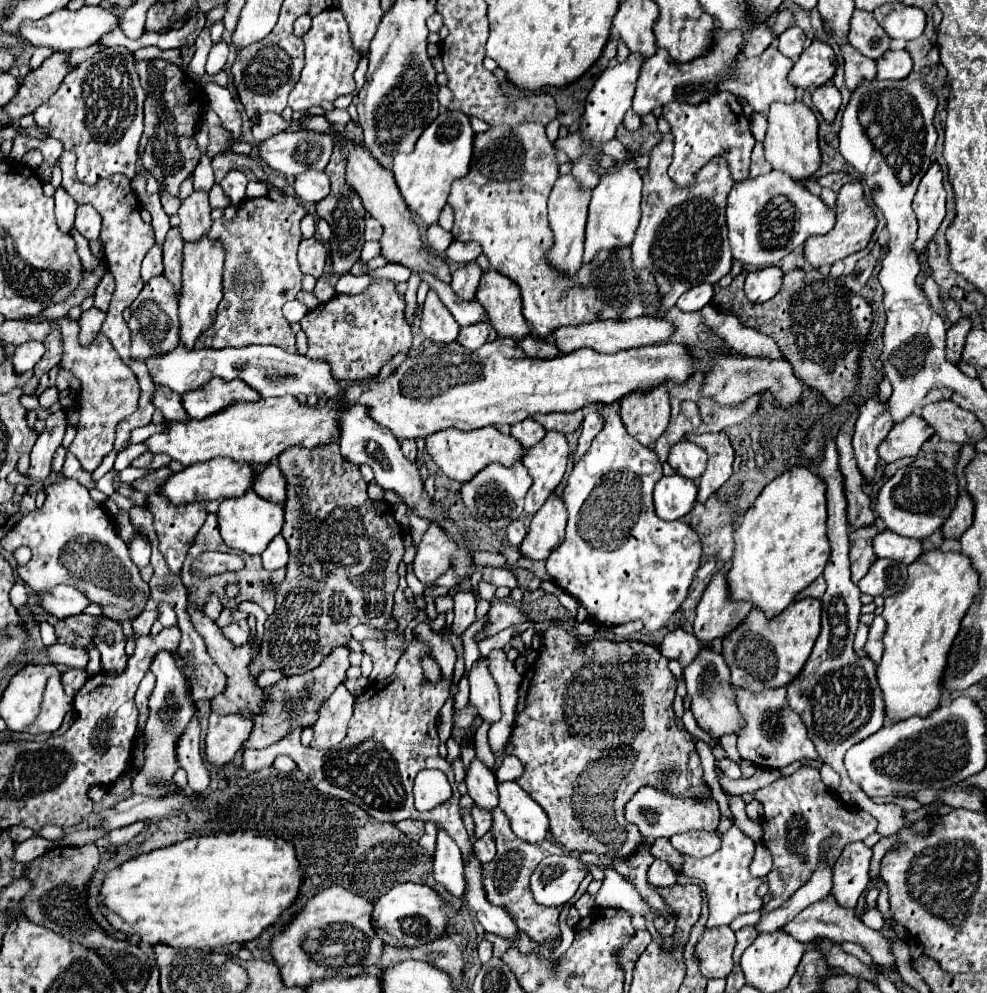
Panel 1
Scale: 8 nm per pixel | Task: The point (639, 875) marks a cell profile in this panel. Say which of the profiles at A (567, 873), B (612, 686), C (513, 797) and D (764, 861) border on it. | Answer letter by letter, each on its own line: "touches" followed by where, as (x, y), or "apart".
A: apart
B: touches (629, 856)
C: apart
D: apart

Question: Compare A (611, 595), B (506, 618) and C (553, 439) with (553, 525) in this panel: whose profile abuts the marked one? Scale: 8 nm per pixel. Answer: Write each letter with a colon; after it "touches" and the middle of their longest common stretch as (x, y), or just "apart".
A: touches (565, 527)
B: apart
C: touches (543, 502)

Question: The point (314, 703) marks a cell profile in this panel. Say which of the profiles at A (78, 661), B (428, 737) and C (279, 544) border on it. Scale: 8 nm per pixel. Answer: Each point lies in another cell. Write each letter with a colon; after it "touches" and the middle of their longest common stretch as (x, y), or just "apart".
A: apart
B: touches (275, 742)
C: apart

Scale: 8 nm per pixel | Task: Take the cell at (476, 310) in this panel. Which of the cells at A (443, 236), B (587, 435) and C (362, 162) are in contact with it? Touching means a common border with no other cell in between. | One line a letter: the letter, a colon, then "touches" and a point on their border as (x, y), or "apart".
A: apart
B: apart
C: touches (435, 276)

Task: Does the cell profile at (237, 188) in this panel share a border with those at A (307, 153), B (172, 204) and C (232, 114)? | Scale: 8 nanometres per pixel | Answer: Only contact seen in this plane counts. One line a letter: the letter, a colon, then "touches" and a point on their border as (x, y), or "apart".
A: apart
B: apart
C: apart

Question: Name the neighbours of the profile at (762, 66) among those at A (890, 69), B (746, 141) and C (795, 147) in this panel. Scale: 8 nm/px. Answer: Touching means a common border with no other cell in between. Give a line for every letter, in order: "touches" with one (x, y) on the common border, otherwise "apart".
A: apart
B: touches (729, 91)
C: touches (780, 102)

